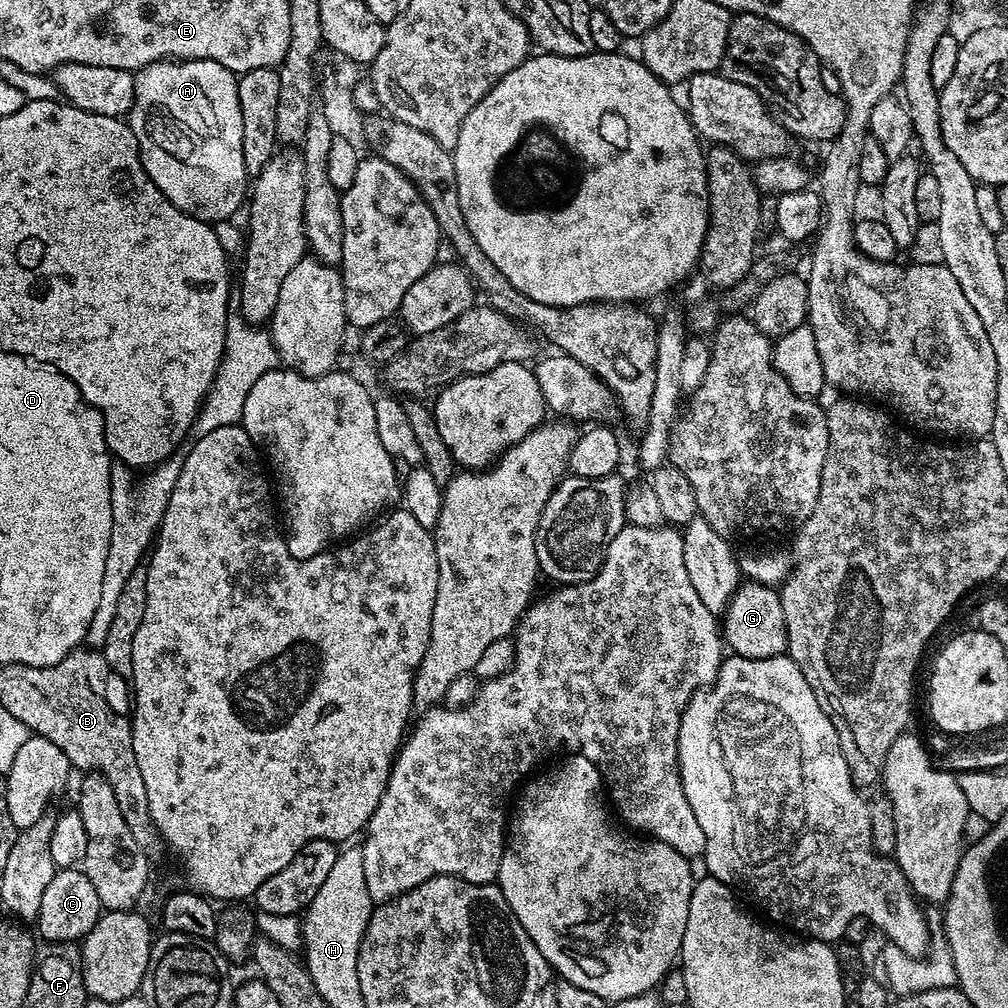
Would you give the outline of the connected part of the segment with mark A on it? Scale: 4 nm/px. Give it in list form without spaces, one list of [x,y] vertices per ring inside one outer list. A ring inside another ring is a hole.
[[[169,58],[159,60],[153,64],[147,64],[145,68],[139,69],[134,77],[134,102],[132,103],[132,109],[129,110],[126,117],[126,123],[132,127],[132,133],[138,142],[140,161],[144,167],[144,172],[154,182],[154,186],[158,186],[160,193],[171,204],[178,206],[178,210],[188,212],[194,218],[205,222],[228,220],[240,207],[241,211],[245,207],[246,197],[250,192],[250,174],[246,170],[246,162],[242,154],[242,106],[238,102],[237,73],[226,70],[226,66],[222,66],[213,60],[181,60],[179,58]]]

